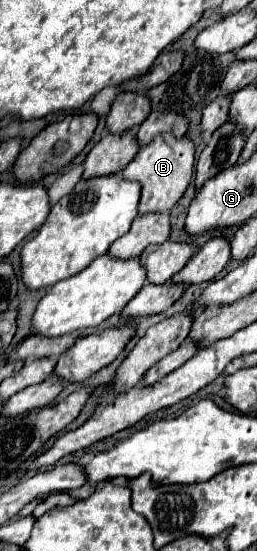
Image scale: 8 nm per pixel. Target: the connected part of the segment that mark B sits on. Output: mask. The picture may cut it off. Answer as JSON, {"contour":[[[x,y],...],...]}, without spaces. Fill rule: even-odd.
{"contour":[[[164,134],[154,138],[148,146],[140,148],[140,152],[134,156],[134,160],[122,170],[122,178],[136,180],[142,186],[140,192],[140,204],[138,214],[150,214],[150,212],[168,212],[184,194],[192,180],[194,172],[194,144],[188,138],[172,138],[172,134]]]}

